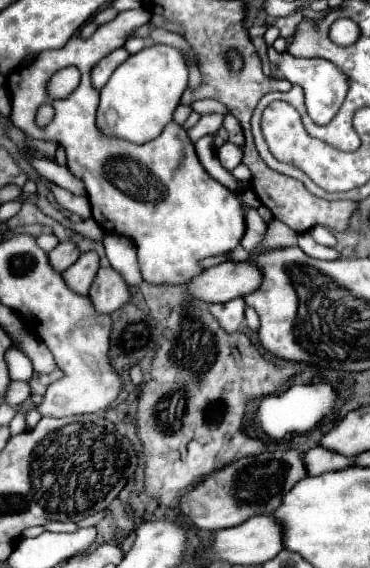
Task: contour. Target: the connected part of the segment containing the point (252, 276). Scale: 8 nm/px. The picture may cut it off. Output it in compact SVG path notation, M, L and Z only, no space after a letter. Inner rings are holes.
M225 261L211 269L199 273L189 283L185 283L187 293L193 299L205 303L225 303L255 291L261 283L261 273L251 263Z

